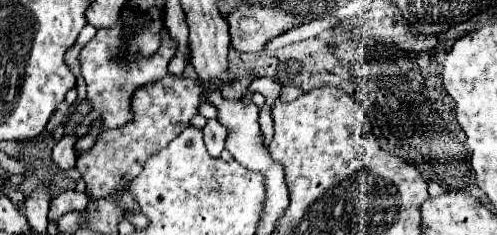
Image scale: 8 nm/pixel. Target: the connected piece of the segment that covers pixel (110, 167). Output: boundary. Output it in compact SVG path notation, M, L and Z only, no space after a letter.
M167 75L163 81L151 85L151 89L135 93L135 121L123 129L107 129L99 133L93 147L81 153L77 159L77 169L83 173L87 191L99 199L117 191L125 191L127 181L131 181L131 177L137 177L139 169L143 169L143 161L147 161L155 149L169 145L185 127L189 127L189 119L197 115L199 103L205 101L203 91L203 83Z

